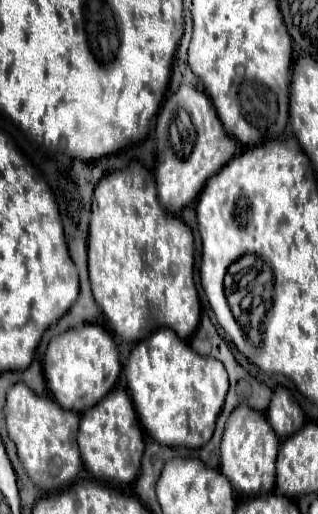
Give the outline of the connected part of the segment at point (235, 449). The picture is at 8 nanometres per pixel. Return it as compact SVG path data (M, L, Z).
M238 405L228 417L222 433L220 471L238 493L252 497L266 495L274 489L278 447L280 447L280 439L276 437L276 433L272 433L266 415L256 413L256 409L248 409L248 405Z

